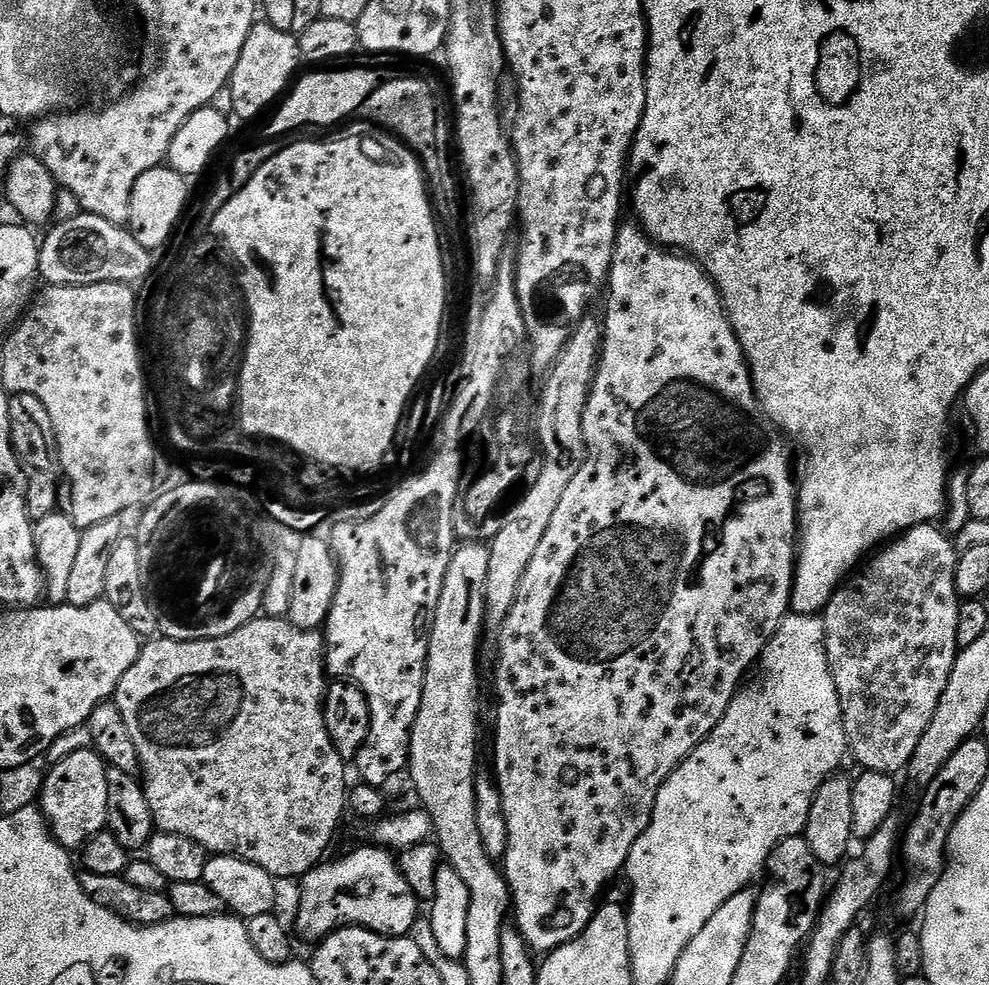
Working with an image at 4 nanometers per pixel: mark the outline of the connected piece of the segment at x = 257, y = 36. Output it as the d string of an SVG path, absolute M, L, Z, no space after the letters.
M258 22L253 26L246 38L246 46L242 46L242 54L238 54L238 66L234 66L234 74L229 80L226 89L227 95L232 95L233 110L242 119L252 120L259 112L266 111L268 107L271 109L289 91L290 85L297 75L296 67L301 67L301 64L300 41L293 33L278 30L267 22Z

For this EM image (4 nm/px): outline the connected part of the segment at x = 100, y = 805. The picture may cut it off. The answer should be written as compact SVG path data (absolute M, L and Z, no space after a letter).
M91 747L63 756L49 767L38 797L38 808L48 821L53 838L62 847L69 850L83 849L84 843L94 838L94 834L107 829L108 770L104 759Z

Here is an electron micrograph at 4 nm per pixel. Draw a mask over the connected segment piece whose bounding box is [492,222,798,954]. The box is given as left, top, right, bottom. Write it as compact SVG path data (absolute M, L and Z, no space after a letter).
M624 222L624 223L621 223L621 224L620 224L620 225L619 225L619 227L617 227L617 230L616 230L616 241L615 241L615 242L614 242L614 254L613 254L613 255L612 255L612 265L611 265L611 266L610 266L610 270L609 270L609 271L608 271L608 282L607 282L607 285L606 285L606 297L607 297L607 296L608 296L608 309L606 309L606 310L605 310L605 312L604 312L604 316L603 316L603 315L602 315L602 343L601 343L601 345L600 345L600 362L599 362L599 364L597 364L597 366L596 366L596 377L594 377L594 378L593 378L593 379L592 379L592 389L591 389L591 390L590 390L590 394L589 394L589 395L588 395L588 401L587 401L587 402L586 402L586 410L585 410L585 411L584 411L584 417L583 417L583 418L582 418L582 430L583 430L583 431L584 431L584 441L585 441L585 442L586 442L586 446L587 446L587 447L588 447L588 457L586 457L586 458L585 458L585 459L584 459L584 465L583 465L583 466L581 466L581 467L580 467L580 469L579 469L579 470L578 470L578 474L574 474L574 482L570 482L570 486L566 486L566 494L562 494L562 498L561 498L561 499L560 499L560 500L559 500L559 501L558 501L558 510L554 510L554 519L552 519L552 520L551 520L551 521L550 521L550 526L546 526L546 534L542 534L542 542L538 542L538 551L536 551L536 552L535 552L535 554L534 554L534 558L530 558L530 566L526 566L526 570L525 570L525 571L524 571L524 573L523 573L523 574L522 574L522 582L521 582L521 583L520 583L520 585L519 585L519 586L518 586L518 594L517 594L517 595L516 595L516 597L515 597L515 598L514 598L514 606L510 606L510 614L506 614L506 622L502 622L502 626L501 626L501 627L500 627L500 629L499 629L499 630L498 630L498 636L500 636L500 661L498 661L498 662L497 662L497 664L496 664L496 733L494 733L494 734L493 734L493 736L492 736L492 768L493 768L493 770L494 770L494 771L496 771L496 776L495 776L495 775L494 775L494 783L495 783L495 786L496 786L496 790L497 790L497 792L499 792L499 794L500 794L500 808L501 808L501 809L502 809L502 811L503 811L503 812L504 812L504 821L505 821L505 822L506 822L506 830L507 830L507 831L508 831L508 849L507 849L507 850L506 850L506 854L505 854L505 855L504 855L504 858L503 858L503 861L502 861L502 871L503 871L503 874L504 874L504 879L505 879L505 880L507 880L507 882L508 882L508 887L509 887L509 889L510 889L510 892L511 892L511 896L510 896L510 904L511 904L511 907L512 907L512 908L513 908L513 909L514 909L514 916L515 916L515 912L516 912L516 920L514 920L514 927L515 927L515 928L516 928L516 929L518 929L518 931L519 931L519 932L520 932L520 933L521 933L521 934L522 934L522 938L523 938L523 939L524 939L524 941L526 941L526 942L527 942L527 943L528 943L528 946L529 946L529 948L531 948L531 949L532 949L532 951L533 951L533 953L536 953L536 954L547 954L547 953L549 953L549 952L552 952L552 951L554 951L554 950L555 950L555 949L556 949L556 948L558 948L558 947L560 947L560 946L562 946L562 945L563 945L563 944L564 944L564 943L568 943L568 942L570 942L570 941L571 941L571 940L572 940L572 939L576 939L576 938L578 938L578 937L579 937L579 936L580 936L580 935L581 935L581 934L582 934L582 932L583 932L583 931L584 931L584 930L586 930L586 928L587 928L587 926L588 926L588 924L589 924L589 923L590 923L590 922L591 922L591 920L592 920L592 917L593 917L593 916L594 916L594 915L595 915L595 913L596 913L596 912L597 912L597 909L598 909L598 905L599 905L599 904L600 904L600 903L601 903L601 900L602 900L602 899L600 899L600 895L602 895L602 894L603 894L603 892L604 892L604 887L606 887L606 886L607 886L607 884L608 884L608 883L610 883L610 882L611 882L611 880L612 880L612 879L614 879L614 878L615 878L615 876L616 876L616 875L618 875L618 874L619 874L619 872L620 872L620 875L621 875L621 872L622 872L622 869L623 869L623 868L624 868L624 867L625 867L625 865L627 865L627 863L628 863L628 855L629 855L629 854L630 854L630 850L631 850L631 849L632 849L632 847L633 847L633 846L634 846L634 842L638 842L638 838L639 838L639 837L640 837L640 836L641 836L641 834L642 834L642 833L644 833L644 831L645 831L645 830L646 830L646 826L650 826L650 822L651 822L651 821L652 821L652 811L653 811L653 810L654 810L654 806L655 806L655 805L656 805L656 799L657 799L657 798L658 798L658 790L659 790L659 789L660 789L660 787L661 787L661 786L662 786L662 785L663 785L663 784L664 784L664 783L666 783L666 782L667 782L667 780L668 780L668 779L669 779L669 778L670 778L670 774L671 774L671 773L672 773L672 772L673 772L673 771L674 771L674 769L675 769L675 768L676 768L676 767L678 767L678 765L679 765L679 764L680 764L680 763L682 763L682 762L683 762L683 761L684 761L684 760L685 760L685 759L686 759L686 758L687 758L687 757L688 757L688 755L689 755L689 754L691 754L691 752L692 752L692 751L693 751L693 750L695 750L695 748L696 748L696 747L697 747L697 746L699 746L699 745L700 745L700 744L701 744L701 743L702 743L702 741L704 741L704 739L706 739L706 738L707 738L707 737L708 737L708 735L709 735L709 734L711 734L711 733L712 733L712 731L713 731L713 730L714 730L714 726L718 726L718 722L722 722L722 718L723 718L723 717L724 717L724 715L725 715L725 714L726 714L726 710L727 710L727 709L728 709L728 707L729 707L729 706L730 706L730 702L731 702L731 701L732 701L732 697L733 697L733 696L735 696L735 695L736 695L736 693L737 693L737 691L738 691L738 689L739 689L739 688L740 688L740 687L741 687L741 684L742 684L742 681L740 681L740 679L742 679L742 678L743 678L743 676L744 676L744 675L746 675L746 674L747 674L747 672L748 672L748 667L750 667L750 666L751 666L751 664L752 664L752 667L753 667L753 665L755 665L755 664L756 664L756 663L757 663L757 661L759 661L759 659L760 659L760 657L761 657L761 656L763 656L763 654L764 654L764 647L766 647L766 645L767 645L767 644L768 644L768 643L769 643L769 642L770 642L770 641L772 641L772 635L773 635L773 634L774 634L774 633L775 633L775 632L776 632L776 631L777 631L777 630L778 630L778 626L779 626L779 625L780 625L780 623L781 623L781 622L782 622L782 621L783 621L783 620L784 620L784 618L785 618L785 616L787 616L787 615L789 615L789 612L790 612L790 609L791 609L791 607L792 607L792 582L793 582L793 580L795 580L795 578L796 578L796 553L797 553L797 551L798 551L798 544L797 544L797 540L798 540L798 484L797 484L797 481L796 481L796 480L795 480L795 479L794 479L794 480L793 480L793 481L792 481L792 456L791 456L791 454L790 454L790 453L788 453L788 444L789 444L789 441L788 441L788 440L787 440L787 439L786 439L786 437L785 437L785 435L784 435L784 433L783 433L783 432L781 432L781 431L780 431L780 429L779 429L779 428L777 428L777 427L776 427L776 425L775 425L775 424L773 424L773 423L772 423L772 421L771 421L771 420L769 420L769 419L768 419L768 417L767 417L767 416L765 416L765 414L764 414L764 410L763 410L763 408L761 408L761 407L760 407L760 402L759 402L759 400L757 400L757 398L756 398L756 390L755 390L755 388L753 388L753 386L752 386L752 371L751 371L751 370L750 370L750 369L748 369L748 361L747 361L747 360L745 360L745 359L744 359L744 351L743 351L743 350L742 350L742 346L741 346L741 345L740 345L740 343L739 343L739 342L738 342L738 338L737 338L737 337L736 337L736 335L735 335L735 334L734 334L734 330L733 330L733 329L732 329L732 323L731 323L731 322L729 322L729 321L728 321L728 313L727 313L727 312L725 312L725 310L724 310L724 301L723 301L723 300L721 300L721 299L720 299L720 290L719 290L719 288L717 288L717 286L716 286L716 283L715 283L715 282L713 282L713 280L711 280L711 279L710 279L710 277L709 277L709 276L708 276L708 273L707 273L707 272L705 272L705 271L704 271L704 269L703 269L703 268L701 268L701 267L700 267L700 265L699 265L699 264L697 264L697 263L696 263L696 261L695 261L695 260L693 260L693 259L691 259L691 258L689 258L689 257L688 257L688 256L687 256L687 255L684 255L684 254L677 254L677 253L676 253L676 252L675 252L675 251L672 251L672 250L669 250L669 249L667 249L667 248L665 248L665 247L663 247L663 246L661 246L661 245L659 245L659 244L657 244L657 243L655 243L655 242L654 242L654 241L653 241L653 239L652 239L652 237L651 237L651 236L649 236L649 235L648 235L648 233L647 233L647 232L645 232L645 231L644 231L644 229L643 229L643 228L641 228L641 227L640 227L640 225L639 225L639 223L636 223L636 222L631 222L631 223L632 223L632 224L627 224L627 222Z

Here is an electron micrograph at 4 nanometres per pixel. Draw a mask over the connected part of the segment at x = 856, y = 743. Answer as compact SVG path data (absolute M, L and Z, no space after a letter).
M931 523L919 524L917 528L909 528L907 532L895 537L887 546L881 547L859 571L845 579L844 583L836 589L836 595L832 597L831 602L824 607L822 619L826 630L826 654L842 706L848 746L854 760L856 756L857 762L861 764L859 766L861 769L889 774L900 774L903 768L907 769L911 765L914 750L918 750L918 742L922 742L922 734L926 734L934 718L934 710L938 710L938 702L946 690L958 655L956 635L958 634L958 610L962 600L956 595L957 559L958 549L949 537L947 540Z

